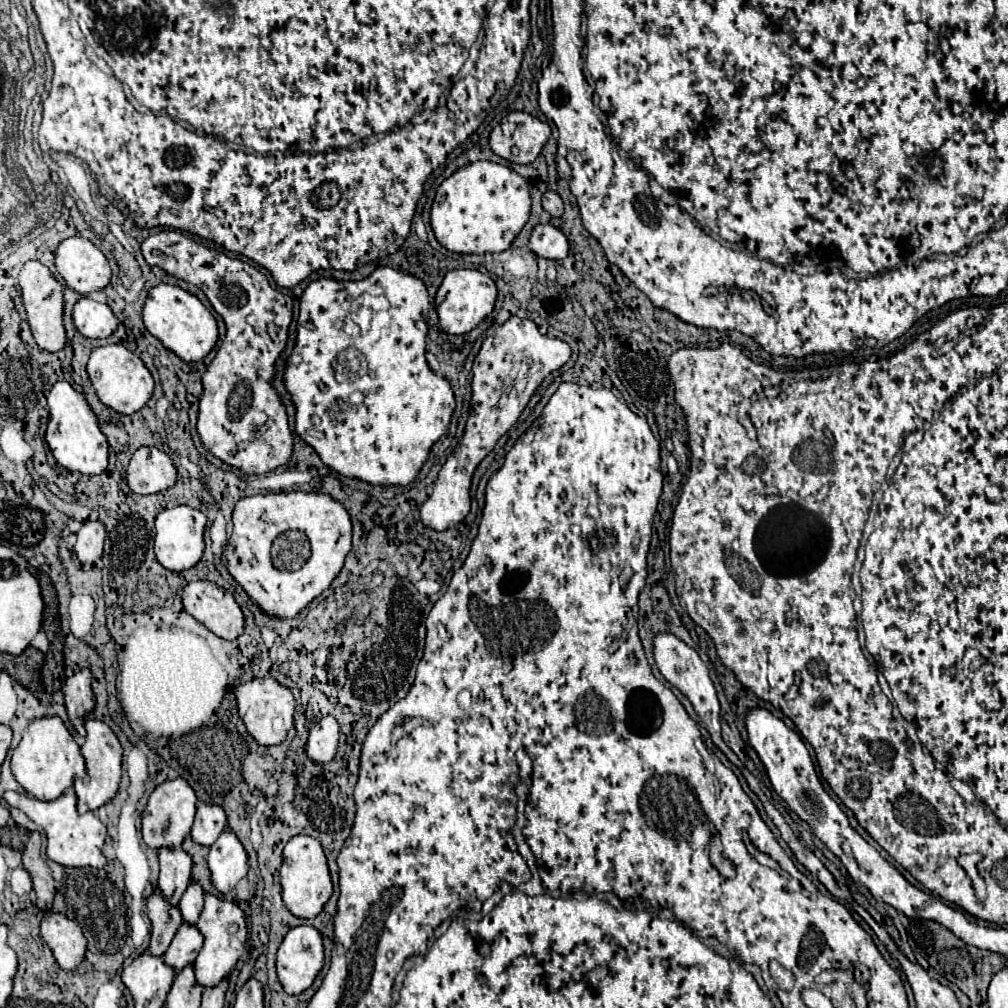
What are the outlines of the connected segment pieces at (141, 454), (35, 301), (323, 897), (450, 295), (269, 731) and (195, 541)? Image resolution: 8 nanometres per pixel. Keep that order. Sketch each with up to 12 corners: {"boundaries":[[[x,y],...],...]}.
{"boundaries":[[[139,448],[127,466],[135,494],[173,486],[177,470],[157,448]],[[41,262],[19,272],[41,350],[65,346],[61,284]],[[311,836],[283,848],[281,896],[315,918],[333,894],[327,858]],[[467,268],[445,274],[439,326],[467,334],[493,312],[497,288]],[[273,678],[235,688],[239,718],[259,746],[285,740],[295,698]],[[189,506],[155,518],[153,550],[171,572],[203,556],[207,516]]]}

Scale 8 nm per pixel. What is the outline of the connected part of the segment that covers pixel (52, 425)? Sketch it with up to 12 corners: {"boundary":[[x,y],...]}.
{"boundary":[[69,382],[47,392],[45,440],[59,466],[107,468],[109,444]]}

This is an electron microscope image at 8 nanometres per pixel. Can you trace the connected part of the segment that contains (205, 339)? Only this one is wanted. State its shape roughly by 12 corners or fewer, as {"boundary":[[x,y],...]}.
{"boundary":[[157,284],[143,304],[151,336],[183,362],[219,336],[201,300]]}

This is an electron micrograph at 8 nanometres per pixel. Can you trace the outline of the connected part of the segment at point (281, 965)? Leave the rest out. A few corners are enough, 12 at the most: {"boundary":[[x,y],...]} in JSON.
{"boundary":[[313,926],[287,932],[277,978],[287,994],[307,990],[323,968]]}

